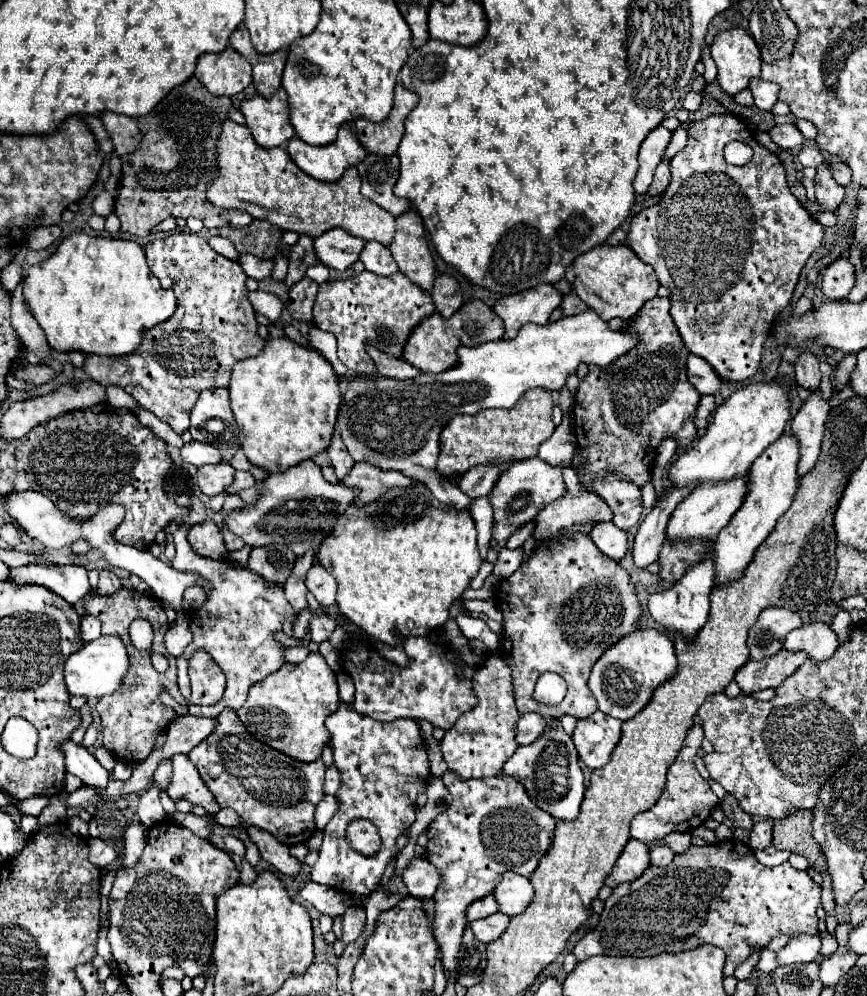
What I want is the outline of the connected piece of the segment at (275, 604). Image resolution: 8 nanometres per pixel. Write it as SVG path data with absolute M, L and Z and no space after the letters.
M182 523L180 525L180 531L174 533L174 545L176 545L176 557L172 561L172 567L176 567L178 571L192 571L192 573L198 573L200 577L204 577L212 589L208 593L208 599L204 601L204 605L194 611L190 615L190 631L192 631L192 641L188 643L188 647L184 649L184 653L176 659L177 664L177 678L178 685L182 691L186 691L189 686L188 676L188 659L190 655L196 651L196 649L204 649L218 665L220 669L224 671L226 675L226 691L224 691L224 697L216 703L216 705L210 705L210 707L188 707L190 715L196 715L196 717L218 717L222 713L222 709L230 707L230 709L240 709L244 703L246 703L246 697L248 697L248 687L266 679L268 675L276 673L280 667L286 665L284 661L284 653L286 653L286 647L274 637L278 631L282 631L282 625L284 621L290 621L290 623L296 623L298 619L298 613L292 609L292 605L286 601L286 595L284 595L284 587L280 583L270 583L266 585L266 581L256 575L254 571L250 569L244 569L244 567L238 567L234 565L232 561L228 559L210 559L210 557L202 557L198 555L192 545L188 543L186 535L184 535L184 527L190 527L190 523Z

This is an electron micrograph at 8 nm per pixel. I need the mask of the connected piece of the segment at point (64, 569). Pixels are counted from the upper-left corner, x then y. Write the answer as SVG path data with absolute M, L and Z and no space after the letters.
M24 565L18 569L10 569L10 579L14 583L36 583L44 585L70 605L90 593L88 569L82 565L56 565L56 567L38 567Z

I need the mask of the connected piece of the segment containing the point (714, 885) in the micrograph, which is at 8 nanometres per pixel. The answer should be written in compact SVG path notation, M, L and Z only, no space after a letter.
M728 839L714 845L690 847L686 853L676 855L670 865L648 867L634 883L618 885L604 901L604 911L598 919L598 925L576 943L574 955L578 961L592 955L650 957L664 951L680 953L702 943L712 943L724 949L724 977L730 977L756 947L768 945L768 941L778 933L816 935L816 909L822 907L820 893L820 885L814 883L806 871L796 871L788 861L778 867L762 865L754 857L754 851L742 841L738 843L736 839Z

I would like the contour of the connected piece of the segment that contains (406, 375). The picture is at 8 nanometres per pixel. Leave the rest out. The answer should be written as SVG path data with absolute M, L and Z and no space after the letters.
M370 343L366 345L366 349L368 349L368 355L372 357L372 361L376 363L376 369L378 369L380 375L388 375L388 377L394 377L394 379L412 379L420 373L414 365L410 365L410 363L398 359L398 357L392 357L392 355L372 347Z

